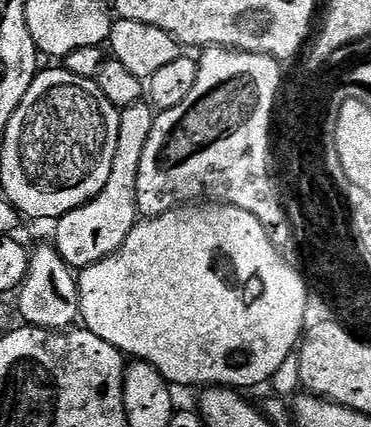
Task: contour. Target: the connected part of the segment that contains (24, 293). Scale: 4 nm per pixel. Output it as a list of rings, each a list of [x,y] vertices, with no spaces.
[[[50,243],[41,245],[36,252],[34,249],[30,258],[27,277],[17,289],[19,312],[23,315],[22,323],[33,328],[70,329],[80,319],[79,282],[76,273]]]

